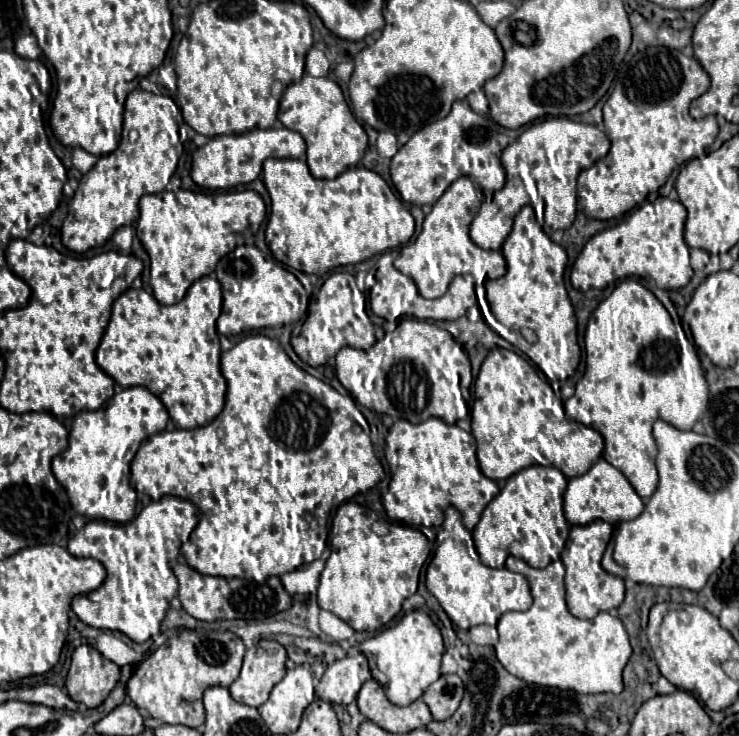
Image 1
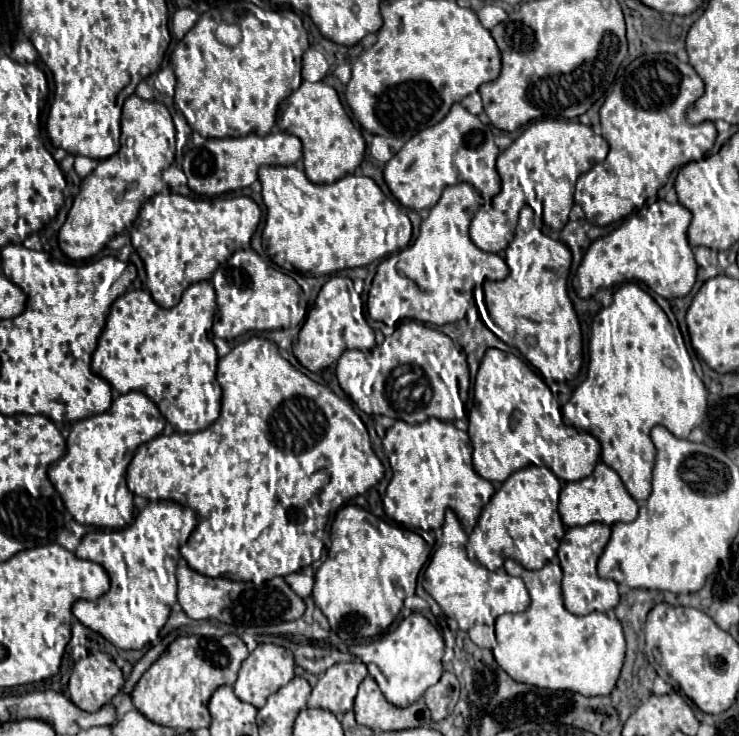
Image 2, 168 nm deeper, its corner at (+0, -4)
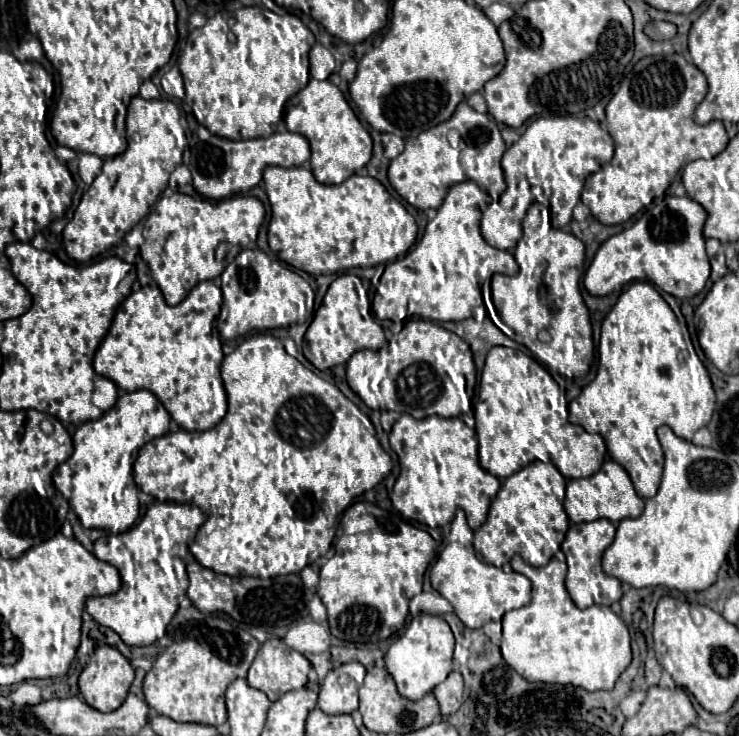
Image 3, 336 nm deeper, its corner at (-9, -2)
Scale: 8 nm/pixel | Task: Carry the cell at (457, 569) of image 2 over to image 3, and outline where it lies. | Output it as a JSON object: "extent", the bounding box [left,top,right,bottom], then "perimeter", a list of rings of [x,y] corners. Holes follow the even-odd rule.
{"extent":[431,510,531,628],"perimeter":[[[457,510],[451,522],[449,535],[445,538],[444,547],[431,566],[431,586],[451,602],[455,614],[467,628],[481,628],[489,620],[499,622],[501,616],[509,610],[521,608],[531,600],[531,582],[517,572],[503,572],[491,564],[481,562],[473,548],[474,533],[463,510]]]}

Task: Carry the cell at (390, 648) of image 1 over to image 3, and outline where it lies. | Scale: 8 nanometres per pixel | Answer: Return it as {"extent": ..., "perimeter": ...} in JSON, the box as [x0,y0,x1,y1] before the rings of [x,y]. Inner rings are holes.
{"extent":[385,614,455,700],"perimeter":[[[419,614],[409,626],[395,638],[385,654],[385,666],[399,686],[399,694],[409,700],[421,700],[437,684],[441,684],[453,670],[453,646],[455,638],[449,624],[441,616]]]}

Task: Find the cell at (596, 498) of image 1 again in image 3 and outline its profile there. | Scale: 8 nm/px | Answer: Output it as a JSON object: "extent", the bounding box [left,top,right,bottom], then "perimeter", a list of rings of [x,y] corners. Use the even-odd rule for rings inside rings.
{"extent":[565,460,643,522],"perimeter":[[[605,460],[601,470],[593,474],[591,478],[579,478],[567,482],[567,494],[565,494],[565,512],[571,522],[593,522],[599,518],[607,518],[611,522],[619,522],[623,518],[637,518],[643,512],[643,498],[637,496],[629,474],[613,460]]]}

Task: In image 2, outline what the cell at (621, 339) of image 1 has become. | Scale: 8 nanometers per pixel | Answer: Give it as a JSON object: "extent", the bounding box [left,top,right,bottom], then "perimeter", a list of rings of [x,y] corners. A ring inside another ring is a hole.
{"extent":[562,283,708,504],"perimeter":[[[635,283],[622,284],[614,294],[612,304],[596,314],[588,350],[590,360],[586,380],[573,391],[568,403],[562,407],[563,422],[600,440],[602,462],[616,470],[632,498],[638,504],[644,504],[652,488],[652,469],[656,454],[650,440],[650,430],[660,424],[674,436],[686,438],[692,428],[702,424],[707,415],[708,390],[694,372],[689,351],[682,353],[682,348],[678,350],[672,324],[664,310],[648,292],[644,292]]]}

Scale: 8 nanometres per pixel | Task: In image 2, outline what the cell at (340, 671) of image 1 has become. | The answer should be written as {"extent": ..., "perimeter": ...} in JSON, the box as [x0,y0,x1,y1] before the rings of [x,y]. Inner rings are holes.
{"extent":[308,660,368,714],"perimeter":[[[360,660],[334,664],[324,672],[324,676],[312,688],[308,706],[324,708],[334,714],[344,714],[352,710],[358,686],[366,676],[368,670]]]}

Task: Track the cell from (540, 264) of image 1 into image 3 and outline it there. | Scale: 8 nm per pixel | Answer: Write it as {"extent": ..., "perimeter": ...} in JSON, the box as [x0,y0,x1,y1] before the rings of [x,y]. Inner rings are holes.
{"extent":[481,202,593,378],"perimeter":[[[539,202],[529,206],[517,248],[514,252],[505,251],[517,260],[519,272],[511,278],[509,274],[495,272],[481,284],[482,298],[488,317],[505,335],[525,344],[532,356],[539,358],[549,370],[577,378],[587,374],[593,360],[591,320],[579,283],[585,266],[585,246],[571,232],[553,228],[543,212],[547,208]]]}

